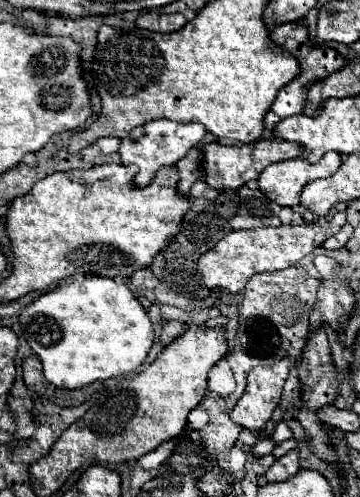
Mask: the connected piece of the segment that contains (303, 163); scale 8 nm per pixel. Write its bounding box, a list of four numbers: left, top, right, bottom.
[258,152,342,206]

